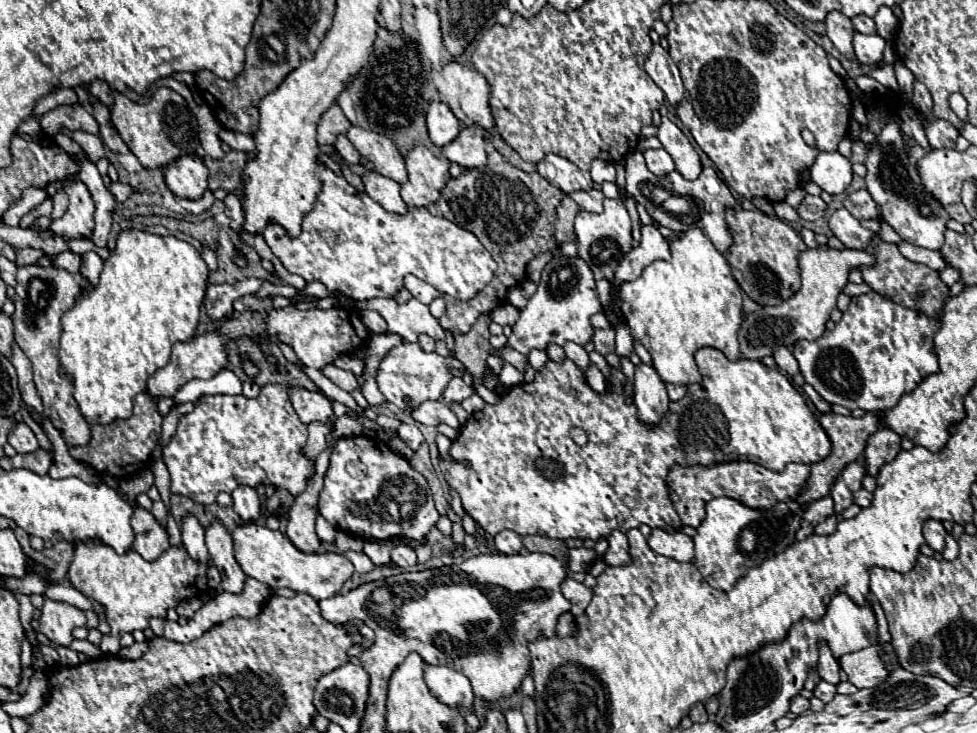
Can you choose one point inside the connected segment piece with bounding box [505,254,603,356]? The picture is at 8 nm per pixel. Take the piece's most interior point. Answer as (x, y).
(560, 311)

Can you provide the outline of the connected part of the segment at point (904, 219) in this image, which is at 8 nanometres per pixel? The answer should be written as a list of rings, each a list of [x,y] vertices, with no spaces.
[[[893,122],[887,124],[881,134],[873,134],[867,126],[859,126],[859,140],[869,144],[867,152],[867,192],[873,196],[873,200],[879,204],[883,218],[887,218],[887,224],[905,240],[915,246],[939,250],[943,246],[943,234],[947,230],[947,220],[949,214],[943,208],[943,204],[933,196],[927,194],[919,172],[915,170],[915,164],[909,162],[903,138],[901,138],[901,128]]]

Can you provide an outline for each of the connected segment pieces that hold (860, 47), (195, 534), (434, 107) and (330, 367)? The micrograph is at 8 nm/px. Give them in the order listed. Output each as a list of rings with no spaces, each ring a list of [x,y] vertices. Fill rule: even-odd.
[[[855,32],[853,46],[855,46],[855,54],[861,64],[877,64],[883,58],[885,40],[879,34],[865,36],[865,34]]]
[[[187,516],[183,520],[183,526],[181,526],[181,532],[183,532],[183,546],[187,550],[187,554],[191,558],[195,558],[195,562],[207,562],[211,560],[209,552],[207,552],[207,546],[205,546],[205,530],[203,526],[199,524],[199,520],[195,516]]]
[[[431,102],[429,112],[427,112],[427,128],[429,128],[431,142],[435,146],[445,146],[459,136],[459,130],[463,126],[447,104]]]
[[[327,364],[325,368],[321,368],[321,372],[323,372],[323,376],[327,376],[333,384],[337,384],[339,388],[343,388],[343,390],[347,390],[347,392],[351,392],[351,390],[357,388],[355,376],[353,376],[351,372],[345,372],[345,370],[337,368],[335,364]]]

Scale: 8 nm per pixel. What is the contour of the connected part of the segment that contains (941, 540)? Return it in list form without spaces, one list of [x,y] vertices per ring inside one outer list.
[[[927,520],[923,524],[923,536],[925,536],[927,544],[933,550],[941,552],[945,548],[945,536],[947,536],[947,532],[945,532],[945,528],[943,528],[943,524],[939,520]]]

